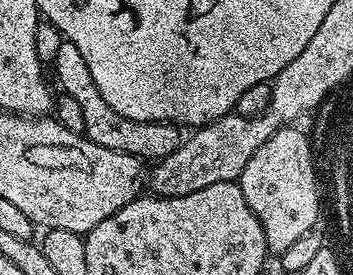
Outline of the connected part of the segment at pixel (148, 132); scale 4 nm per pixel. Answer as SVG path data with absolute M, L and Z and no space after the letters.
M66 41L57 49L57 57L53 64L55 75L59 78L62 94L73 97L81 105L81 113L85 117L83 135L91 142L105 149L113 149L117 153L137 155L144 161L158 161L169 157L181 142L181 131L174 123L150 123L149 121L129 121L129 117L121 117L101 97L101 89L93 85L93 73L89 73L89 65L85 65L85 57L77 49L77 45Z

